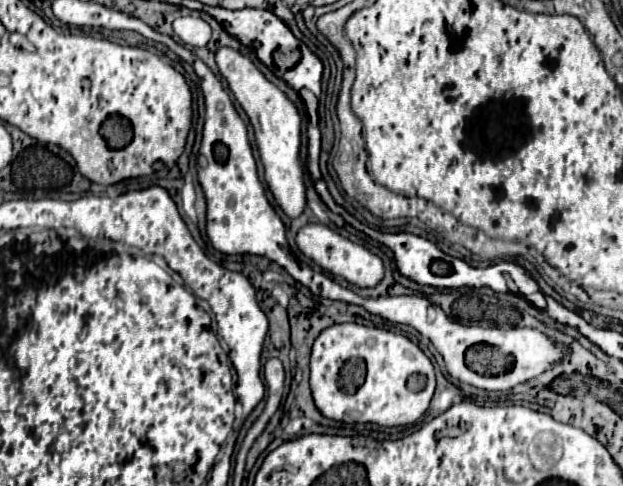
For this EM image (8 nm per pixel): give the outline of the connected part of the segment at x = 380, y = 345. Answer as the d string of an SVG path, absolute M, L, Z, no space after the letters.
M340 323L324 329L312 345L310 387L318 411L332 421L398 427L424 415L436 377L432 361L408 337L376 327Z

